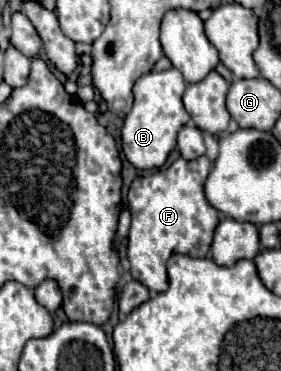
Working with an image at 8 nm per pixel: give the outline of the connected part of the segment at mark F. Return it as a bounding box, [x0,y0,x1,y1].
[127,156,219,294]

